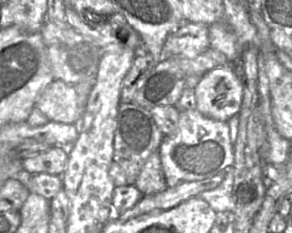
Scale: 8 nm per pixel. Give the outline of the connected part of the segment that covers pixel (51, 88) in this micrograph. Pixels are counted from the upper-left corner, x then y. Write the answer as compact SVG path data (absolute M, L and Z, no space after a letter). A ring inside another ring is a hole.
M54 79L36 100L35 107L49 121L79 124L83 115L77 103L75 87Z

